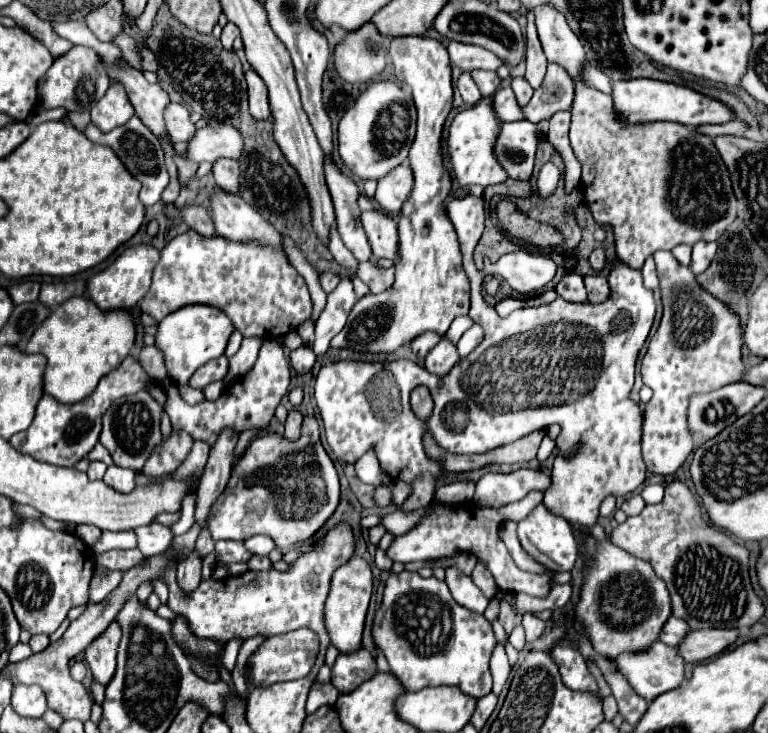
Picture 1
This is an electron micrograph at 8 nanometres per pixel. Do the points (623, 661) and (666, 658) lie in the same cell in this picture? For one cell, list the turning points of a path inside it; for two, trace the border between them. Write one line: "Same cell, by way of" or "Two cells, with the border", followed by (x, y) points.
Same cell, by way of (645, 663)

